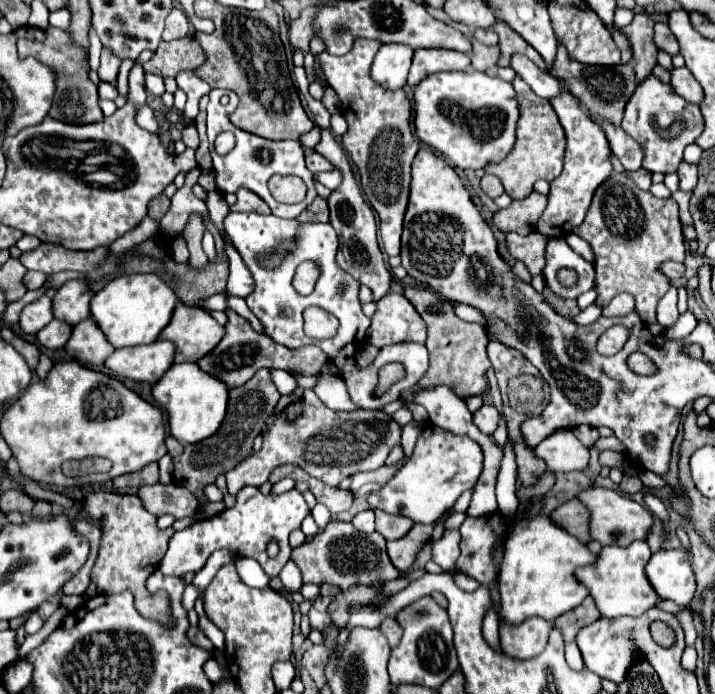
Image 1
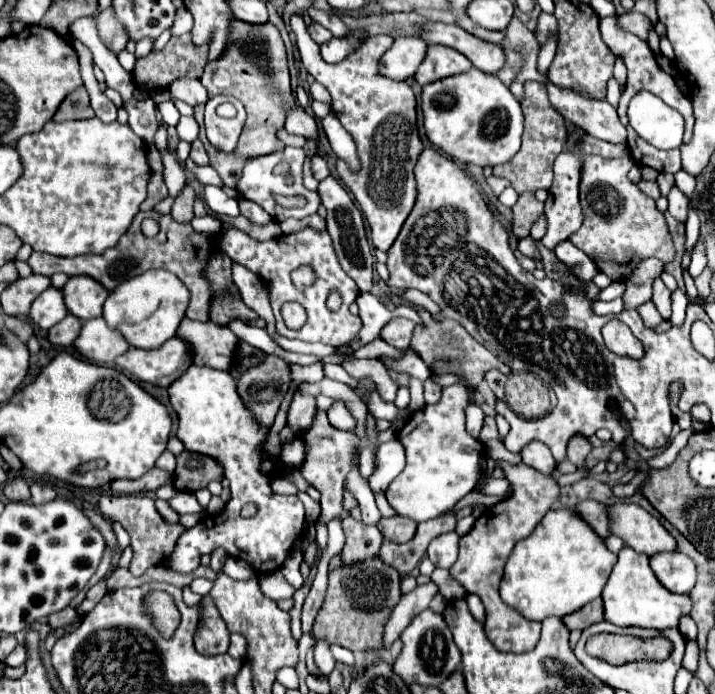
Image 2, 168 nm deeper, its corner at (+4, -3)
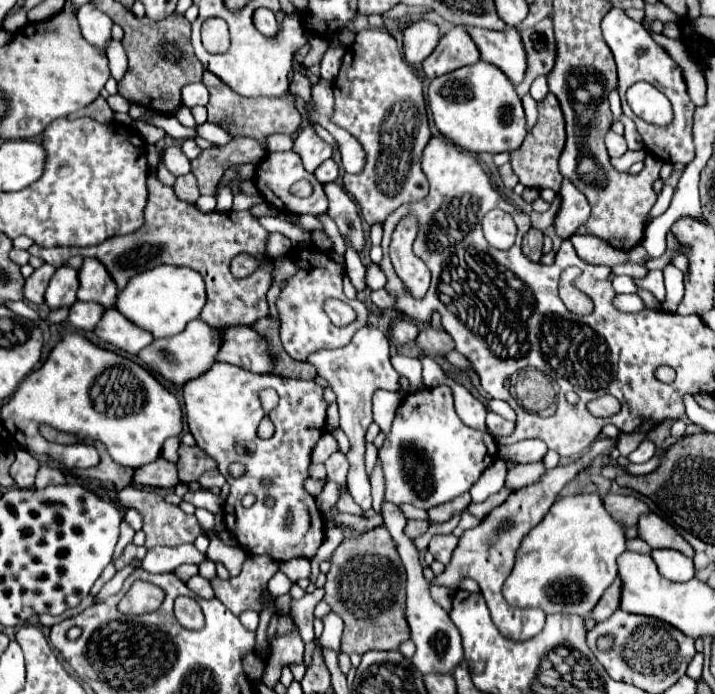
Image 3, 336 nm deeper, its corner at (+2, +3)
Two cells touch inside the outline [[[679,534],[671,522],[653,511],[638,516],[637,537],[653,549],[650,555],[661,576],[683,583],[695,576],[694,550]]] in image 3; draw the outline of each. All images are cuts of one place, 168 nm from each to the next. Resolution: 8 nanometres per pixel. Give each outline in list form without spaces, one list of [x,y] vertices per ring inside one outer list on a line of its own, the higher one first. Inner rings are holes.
[[[653,511],[638,516],[637,537],[652,549],[673,549],[693,557],[693,547],[679,534],[671,522],[667,522]]]
[[[653,549],[650,554],[661,576],[670,582],[688,582],[695,576],[692,557],[673,549]]]

